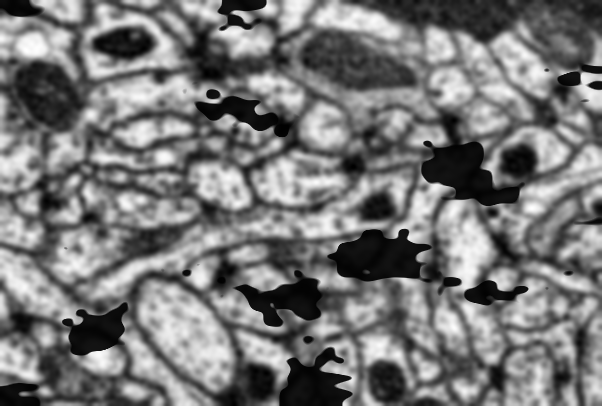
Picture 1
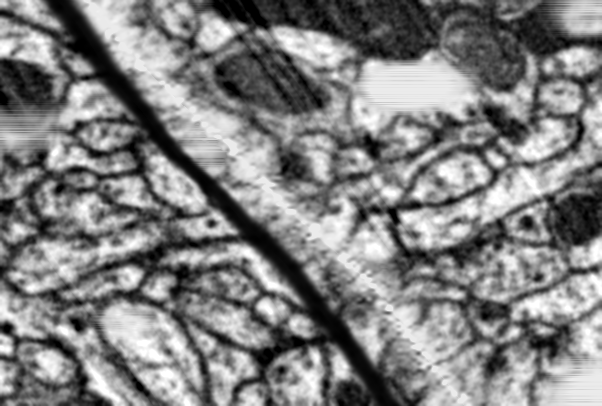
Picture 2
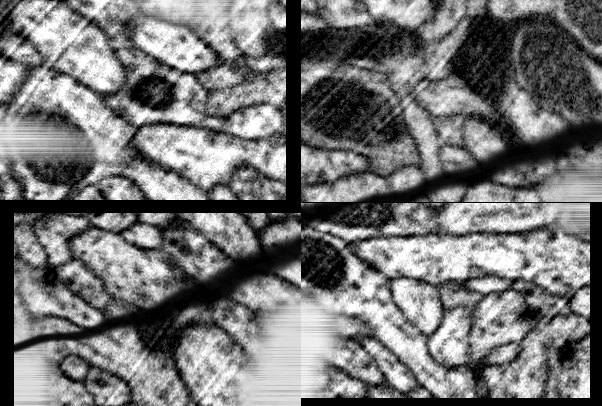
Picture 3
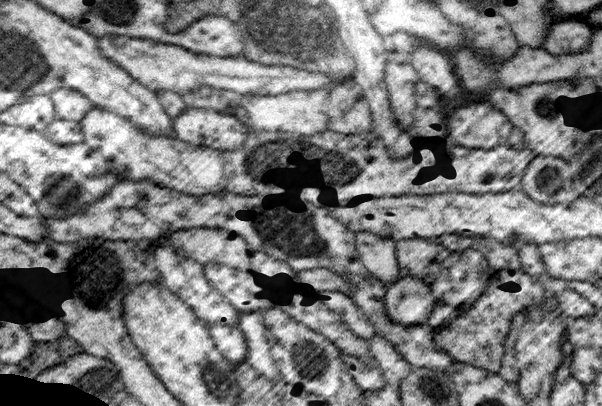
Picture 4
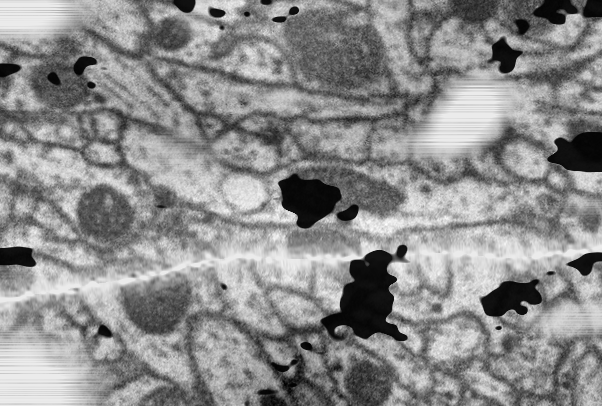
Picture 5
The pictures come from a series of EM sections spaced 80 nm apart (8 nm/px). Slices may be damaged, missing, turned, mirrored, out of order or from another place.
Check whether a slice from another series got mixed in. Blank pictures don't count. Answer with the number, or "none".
none

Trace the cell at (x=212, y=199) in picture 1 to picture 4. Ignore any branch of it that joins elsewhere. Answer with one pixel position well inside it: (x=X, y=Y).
(x=27, y=51)

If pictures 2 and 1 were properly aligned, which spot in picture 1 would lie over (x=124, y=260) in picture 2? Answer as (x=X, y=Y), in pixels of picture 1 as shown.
(x=163, y=252)

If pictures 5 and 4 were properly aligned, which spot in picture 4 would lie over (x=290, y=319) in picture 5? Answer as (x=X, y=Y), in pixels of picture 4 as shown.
(x=229, y=296)

